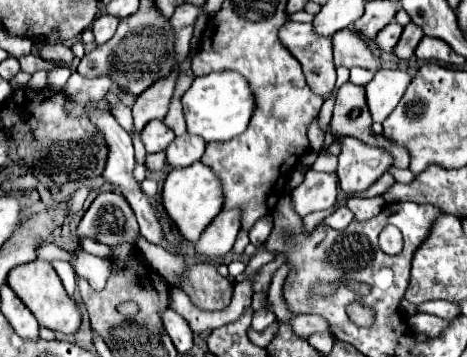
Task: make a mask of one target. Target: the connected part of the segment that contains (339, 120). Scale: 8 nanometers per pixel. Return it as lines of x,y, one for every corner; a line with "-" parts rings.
344,83
338,89
338,97
336,97
336,105
334,105
334,115
332,115
332,123
330,123
330,133
334,137
340,135
350,135
356,137
364,143
376,145
376,147
386,147
386,151
390,151
394,155
394,165
406,169
410,163
410,155
404,147
398,147
390,141
386,141
384,137
374,137
370,133
370,111
366,107
366,99
364,99
364,91
362,87
354,85
354,83

